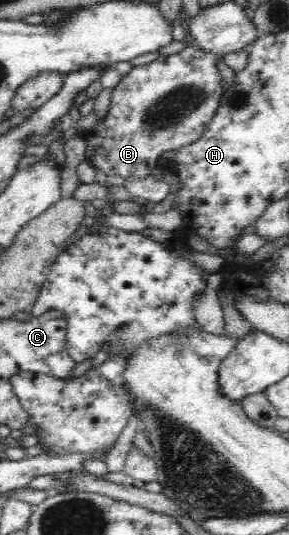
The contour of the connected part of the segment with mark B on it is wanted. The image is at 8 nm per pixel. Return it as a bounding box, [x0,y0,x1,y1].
[79,45,224,181]

